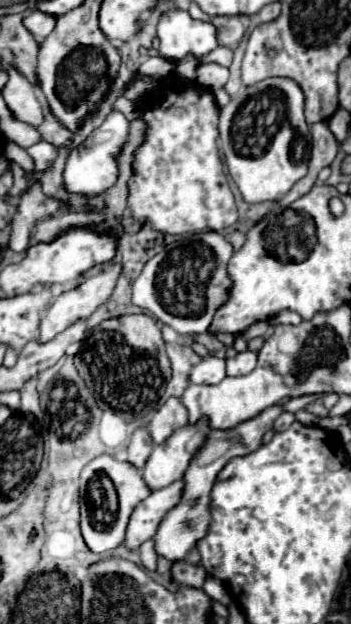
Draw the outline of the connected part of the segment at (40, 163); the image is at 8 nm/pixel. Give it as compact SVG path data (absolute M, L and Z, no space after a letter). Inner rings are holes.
M37 142L29 148L29 154L35 160L35 172L45 172L47 168L53 166L57 158L57 148L47 142Z

